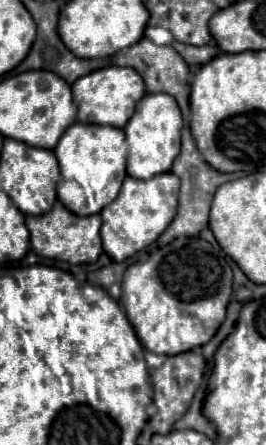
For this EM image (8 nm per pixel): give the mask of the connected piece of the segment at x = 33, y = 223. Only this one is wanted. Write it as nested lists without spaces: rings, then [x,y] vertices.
[[[57,201],[49,213],[27,215],[25,217],[25,225],[27,225],[29,233],[31,233],[31,247],[41,257],[59,259],[59,261],[67,261],[67,263],[79,265],[79,263],[97,261],[99,253],[103,251],[101,249],[101,237],[99,237],[101,215],[79,217],[79,215],[71,213],[69,209],[65,209],[65,205],[61,205],[61,201]]]

